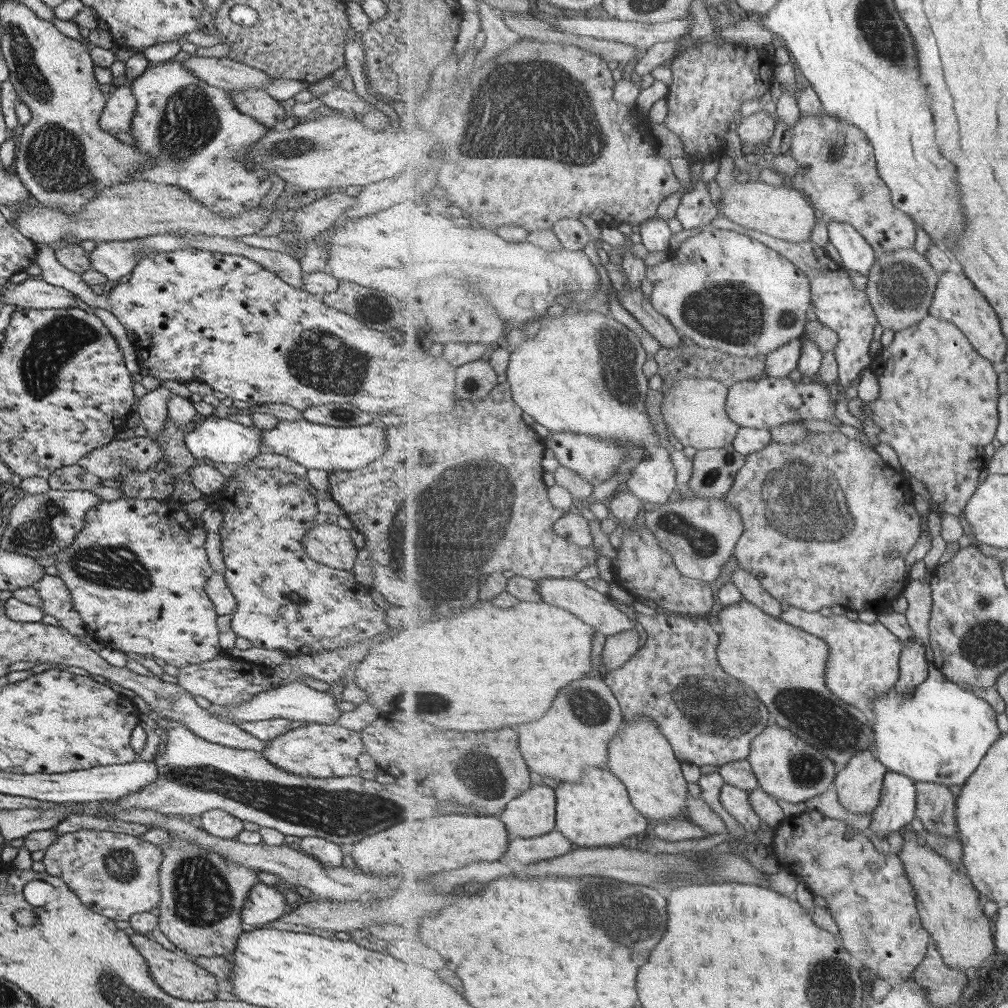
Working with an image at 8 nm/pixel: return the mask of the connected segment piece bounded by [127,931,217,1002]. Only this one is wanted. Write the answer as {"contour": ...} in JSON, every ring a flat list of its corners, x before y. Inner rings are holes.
{"contour":[[128,931,128,938,131,946,145,960,145,966,149,970,149,976,153,978,156,985,164,990,169,996,188,1002,206,1002,215,999,217,992,217,980,209,972,206,972,197,963,188,961,179,955,178,952,169,952,154,942,146,934]]}

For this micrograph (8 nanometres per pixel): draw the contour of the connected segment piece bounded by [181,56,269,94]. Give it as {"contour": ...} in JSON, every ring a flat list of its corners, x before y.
{"contour":[[189,58,181,62,197,78,203,79,208,85,224,90,226,93,236,90,265,90,269,76,263,71,245,66,231,58]]}

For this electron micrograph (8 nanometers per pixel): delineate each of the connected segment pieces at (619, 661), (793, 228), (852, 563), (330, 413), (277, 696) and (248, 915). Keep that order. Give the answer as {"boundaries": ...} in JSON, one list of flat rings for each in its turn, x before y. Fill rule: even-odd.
{"boundaries":[[[636,629,607,636,601,654,605,671,623,668,639,650,641,650,641,636]],[[751,180,742,184,735,182,733,188,722,195,722,205,718,207,721,216,743,227,789,242,812,240,819,214,809,197,795,186,771,186,762,180]],[[810,432,803,440,797,443,778,443,773,441,767,448,755,452,746,457,745,466,739,470,736,482,733,484,731,491,725,496,729,505,733,505,741,514,745,522,745,534,737,542,735,557,740,561,740,567,746,571,751,571,761,582,765,582,766,589,769,590,779,602,784,610,790,607,799,607,805,611,825,610,826,607,841,606,843,608,860,613,865,610,880,612,889,608,894,600,901,596,909,582,907,574,907,564,905,564,905,554,911,552,925,534,925,526,921,526,921,510,917,510,917,502,913,498,915,494,909,488,907,473,903,470,893,470,877,450,871,449,855,438,847,438,840,432,814,433],[799,504,800,510,777,510,777,506,783,508,795,508],[893,550,899,552,899,556,893,558,887,556,888,552]],[[339,402,309,406,300,412,300,416,313,424,325,424,337,428,373,423,369,413]],[[297,680,277,688,270,688,256,694,247,702,238,702,231,706,212,704,206,709,209,714,225,720,231,724,239,722,253,722,258,720,288,719,297,722,309,722,315,724,335,724,340,717,340,711,335,705,335,698,325,691,315,691]],[[255,883,246,894,241,907,240,919,245,924,257,925,278,919,285,908,281,892,264,883]]]}

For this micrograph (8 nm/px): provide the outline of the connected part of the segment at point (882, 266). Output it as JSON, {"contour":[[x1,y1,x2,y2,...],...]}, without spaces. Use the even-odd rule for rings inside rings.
{"contour":[[899,248,877,253,877,264,870,268,869,298,877,310,878,322,883,328,903,330,921,322,930,315,930,308,936,293,940,274,913,248]]}

